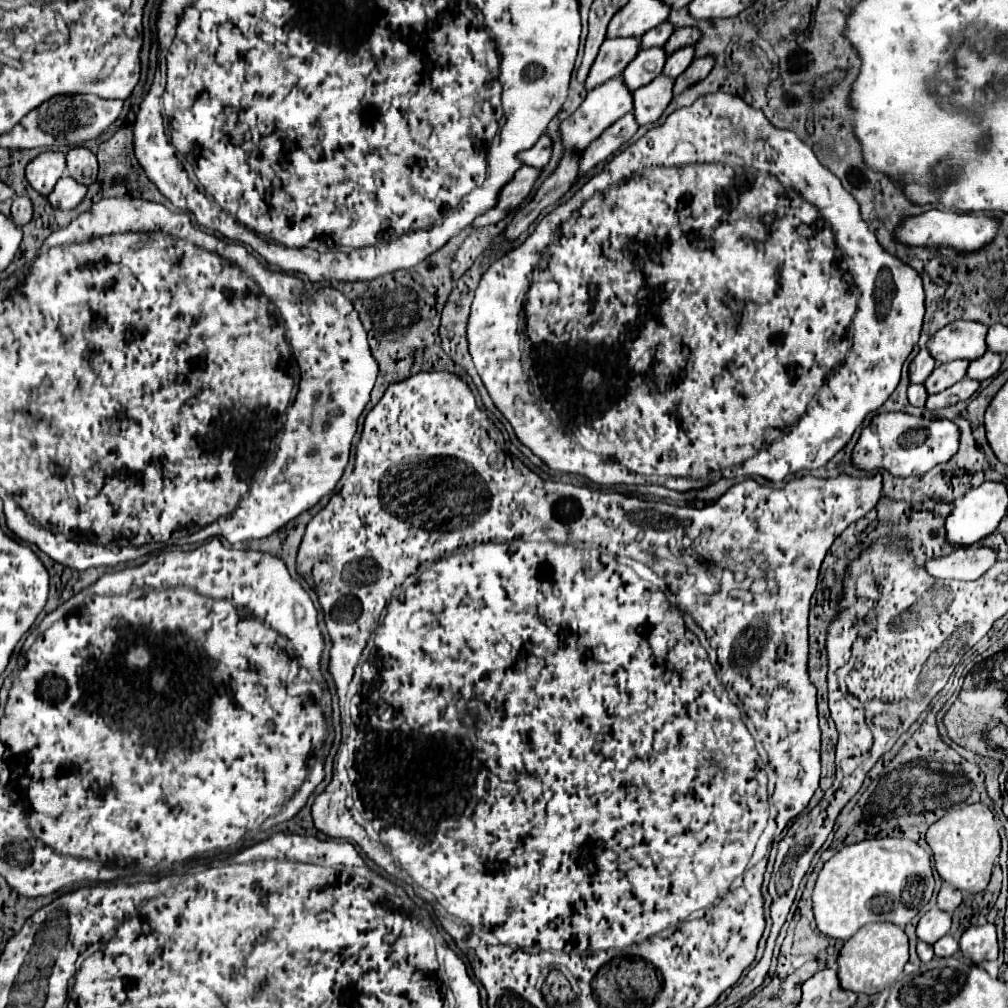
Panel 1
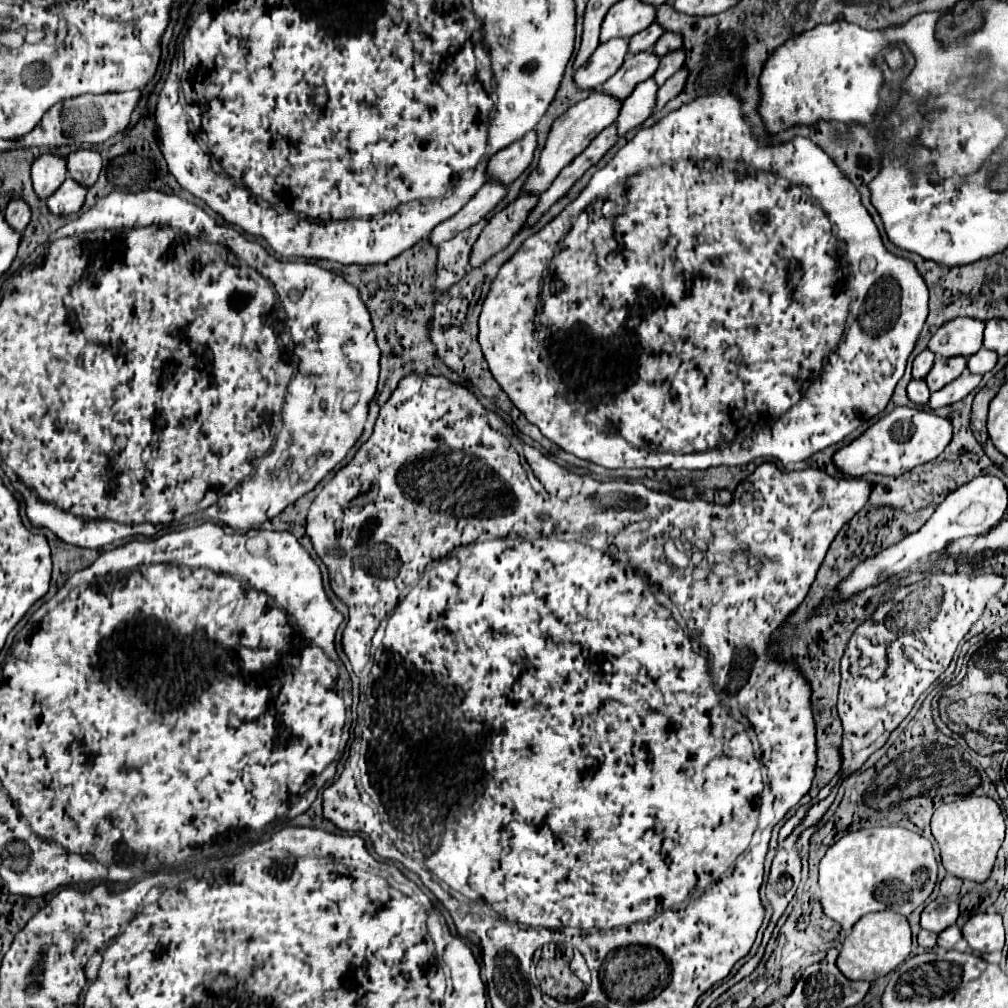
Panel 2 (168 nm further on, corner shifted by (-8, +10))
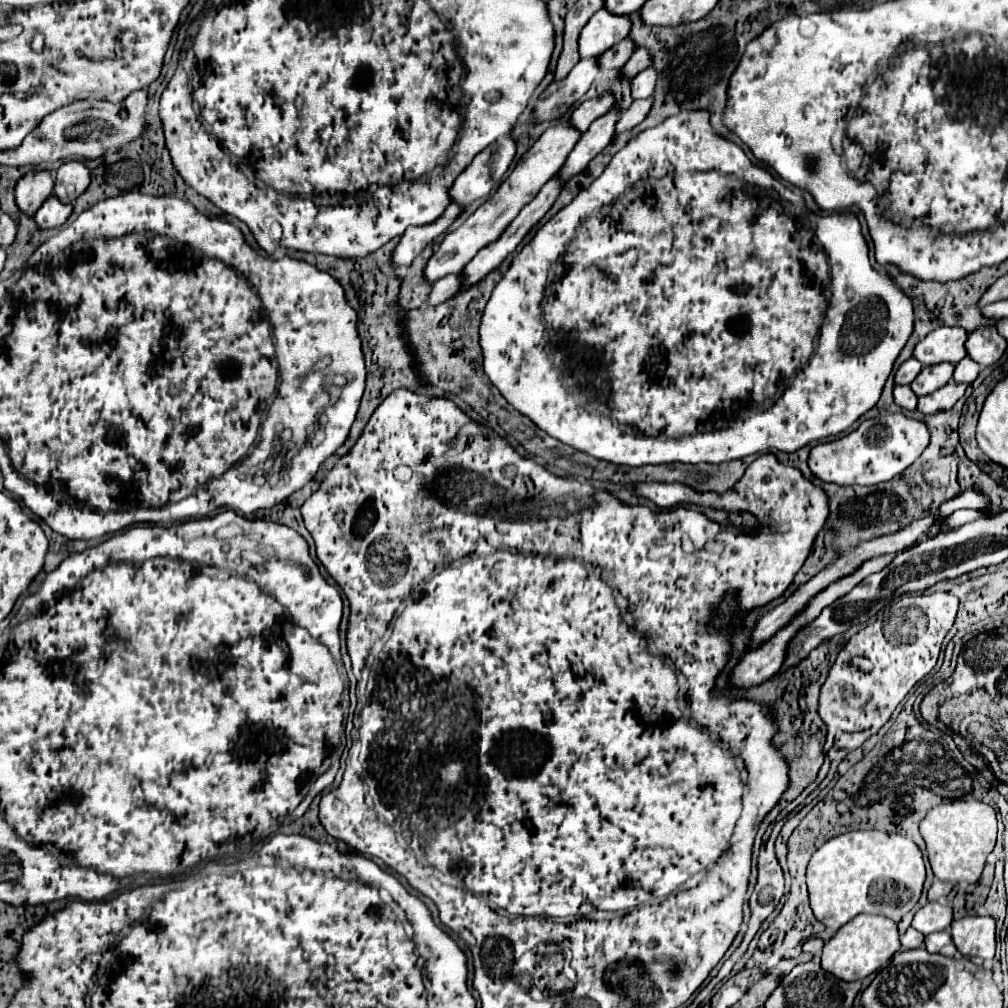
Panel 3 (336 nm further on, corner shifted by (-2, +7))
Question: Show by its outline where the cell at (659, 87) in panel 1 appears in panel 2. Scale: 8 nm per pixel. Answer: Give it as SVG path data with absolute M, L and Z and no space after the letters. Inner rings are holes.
M650 78L640 82L634 92L622 102L618 118L616 118L616 130L620 132L618 136L624 136L628 130L640 126L652 112L652 100L656 100L658 86Z

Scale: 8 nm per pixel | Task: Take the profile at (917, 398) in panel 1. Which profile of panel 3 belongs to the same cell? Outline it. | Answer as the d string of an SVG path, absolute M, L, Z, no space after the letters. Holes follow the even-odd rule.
M896 385L896 387L894 387L894 401L896 401L896 405L900 405L902 409L914 411L918 397L914 395L914 391L912 391L908 385Z

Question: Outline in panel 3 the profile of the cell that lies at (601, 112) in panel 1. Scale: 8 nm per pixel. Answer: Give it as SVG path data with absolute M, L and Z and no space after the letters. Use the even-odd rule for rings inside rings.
M558 123L550 129L546 129L540 139L530 147L528 153L522 155L522 159L516 163L514 171L504 179L504 183L498 187L498 191L476 211L472 213L462 227L458 227L456 231L448 233L444 237L444 241L436 247L432 259L426 265L426 279L428 283L438 281L440 277L448 275L448 273L460 273L466 263L488 243L496 241L502 231L512 223L512 219L522 211L522 207L526 207L536 195L538 191L544 187L544 183L560 171L562 163L566 161L566 155L570 155L570 151L574 149L574 143L580 139L582 135L578 135L578 131L574 131L574 127L566 127L564 123Z

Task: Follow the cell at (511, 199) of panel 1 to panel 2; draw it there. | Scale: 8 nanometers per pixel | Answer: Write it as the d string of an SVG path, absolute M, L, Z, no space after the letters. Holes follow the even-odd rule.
M484 184L484 188L480 188L456 216L444 220L430 232L428 236L430 244L438 246L440 242L456 236L456 232L462 232L464 228L476 224L484 214L488 214L504 198L504 194L506 194L506 188L502 184Z

